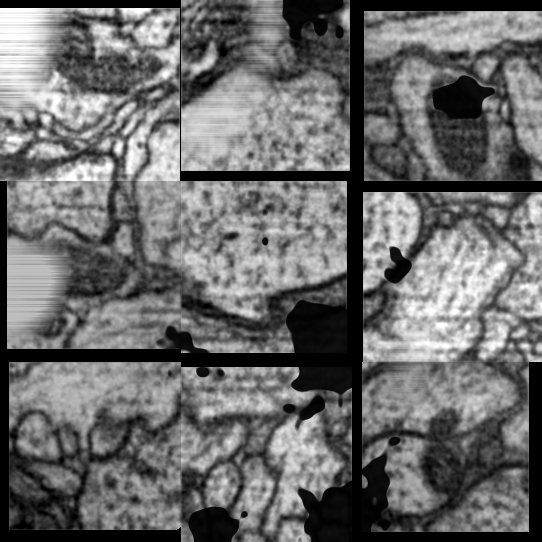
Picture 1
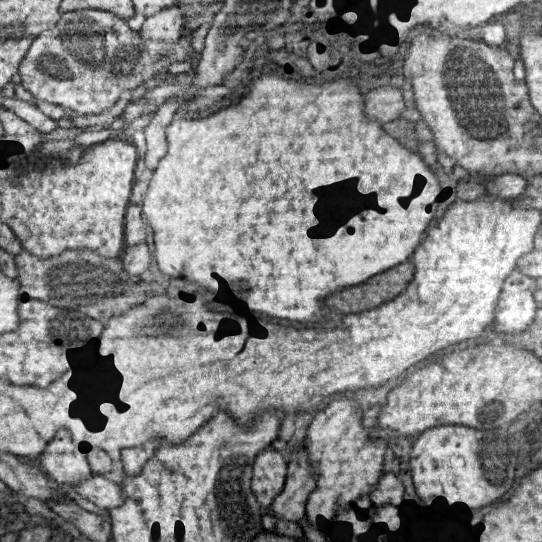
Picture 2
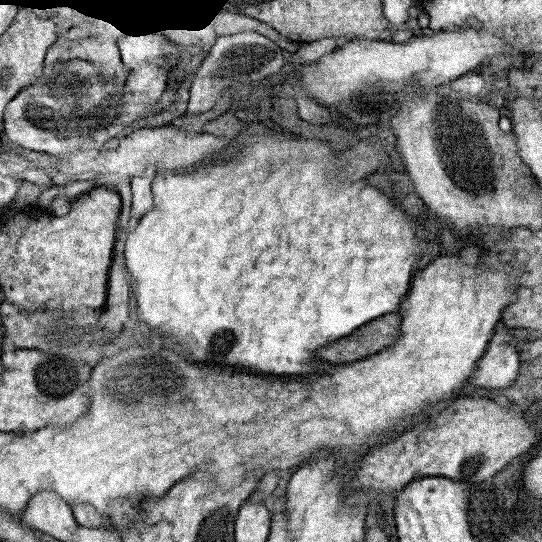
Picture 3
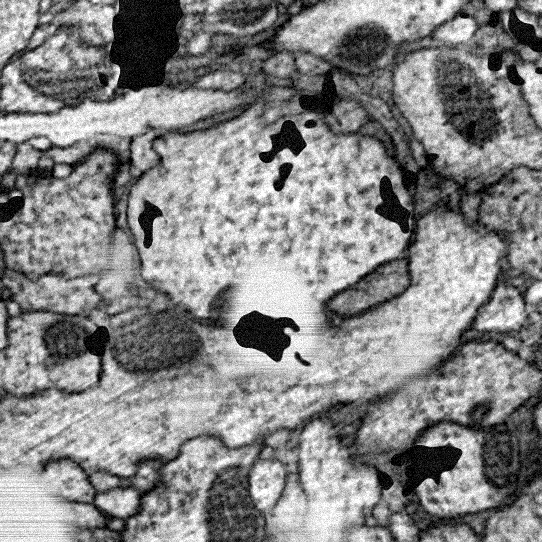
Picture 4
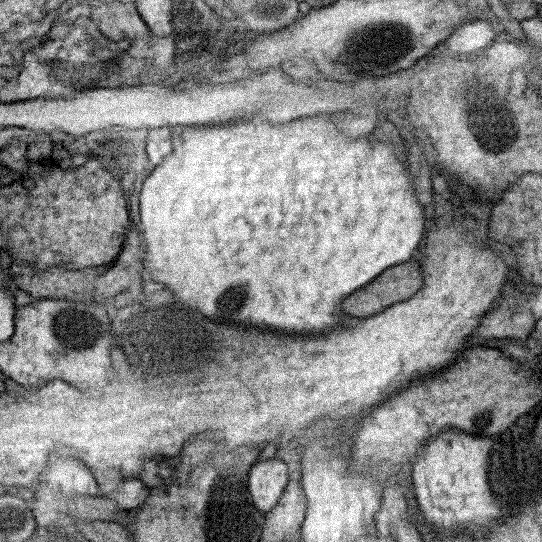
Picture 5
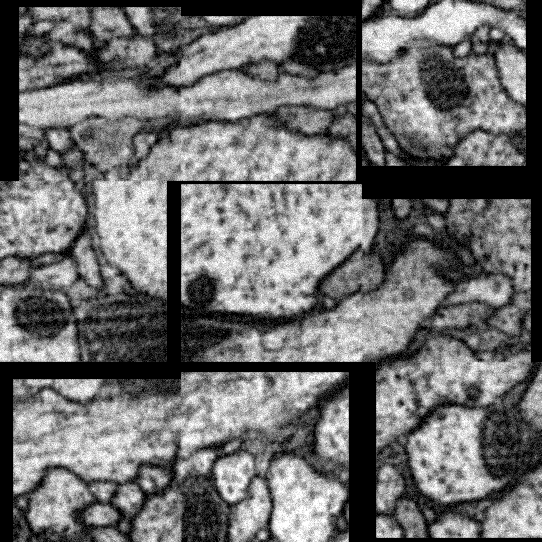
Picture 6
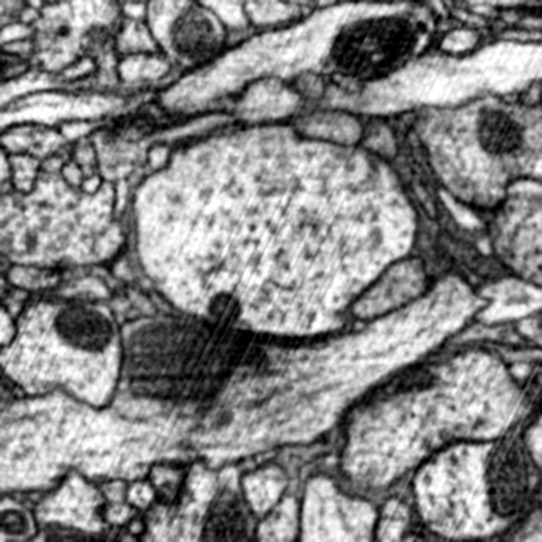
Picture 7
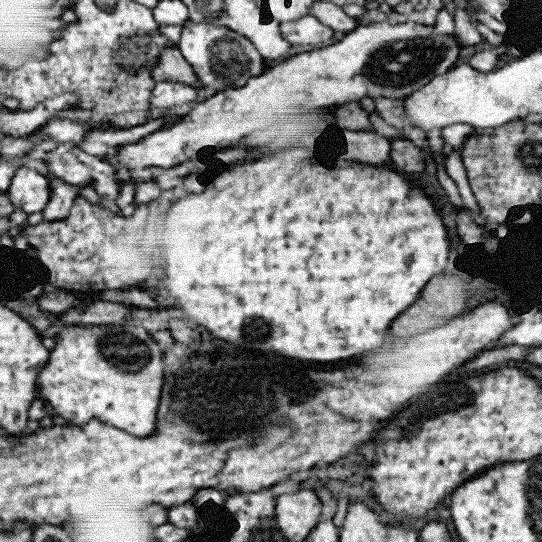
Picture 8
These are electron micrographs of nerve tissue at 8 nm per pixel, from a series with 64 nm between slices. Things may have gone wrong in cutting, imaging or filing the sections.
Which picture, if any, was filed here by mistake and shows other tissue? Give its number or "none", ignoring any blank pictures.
none

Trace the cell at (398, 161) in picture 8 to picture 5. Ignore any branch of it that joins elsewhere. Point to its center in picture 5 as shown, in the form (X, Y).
(386, 132)

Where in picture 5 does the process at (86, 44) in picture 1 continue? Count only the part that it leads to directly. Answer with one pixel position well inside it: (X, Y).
(70, 66)

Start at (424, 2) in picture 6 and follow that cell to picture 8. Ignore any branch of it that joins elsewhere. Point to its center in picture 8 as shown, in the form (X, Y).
(487, 61)

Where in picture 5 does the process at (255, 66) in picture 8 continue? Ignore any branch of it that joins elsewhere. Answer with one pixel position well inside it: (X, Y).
(170, 13)

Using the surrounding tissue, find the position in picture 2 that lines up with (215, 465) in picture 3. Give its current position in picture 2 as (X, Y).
(231, 416)

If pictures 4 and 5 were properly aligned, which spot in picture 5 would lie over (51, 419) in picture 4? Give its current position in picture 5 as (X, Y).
(55, 408)

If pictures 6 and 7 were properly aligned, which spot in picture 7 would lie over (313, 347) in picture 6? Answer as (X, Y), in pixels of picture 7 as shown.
(338, 365)

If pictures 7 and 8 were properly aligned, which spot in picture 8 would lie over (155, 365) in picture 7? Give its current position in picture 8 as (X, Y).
(192, 386)

